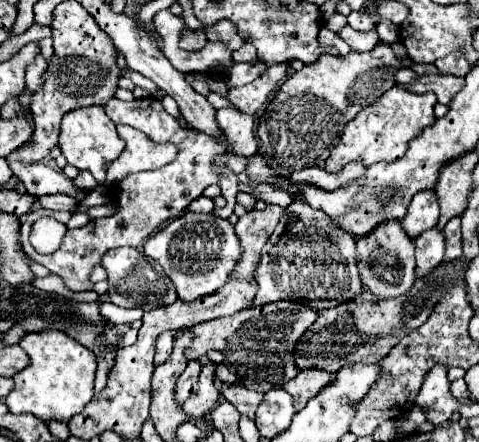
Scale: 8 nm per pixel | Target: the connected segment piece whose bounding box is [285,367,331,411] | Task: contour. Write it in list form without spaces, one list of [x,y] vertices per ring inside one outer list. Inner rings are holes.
[[[303,369],[299,371],[297,377],[293,377],[291,381],[285,383],[285,389],[293,395],[295,399],[295,409],[301,411],[307,403],[307,399],[311,399],[311,395],[319,393],[319,387],[325,387],[331,381],[331,373],[325,369]]]

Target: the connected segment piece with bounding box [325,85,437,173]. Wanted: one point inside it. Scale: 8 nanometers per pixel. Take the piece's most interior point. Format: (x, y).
(381, 132)

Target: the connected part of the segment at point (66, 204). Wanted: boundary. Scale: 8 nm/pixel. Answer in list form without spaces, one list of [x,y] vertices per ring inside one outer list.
[[[43,195],[37,199],[41,207],[45,209],[53,209],[53,211],[75,211],[75,199],[71,199],[69,195]]]

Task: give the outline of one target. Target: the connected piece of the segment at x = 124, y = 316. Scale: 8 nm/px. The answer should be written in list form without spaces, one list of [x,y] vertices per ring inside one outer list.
[[[103,302],[99,306],[102,316],[107,320],[119,324],[130,324],[133,320],[142,318],[144,311],[141,308],[125,309],[114,305],[113,303]]]

